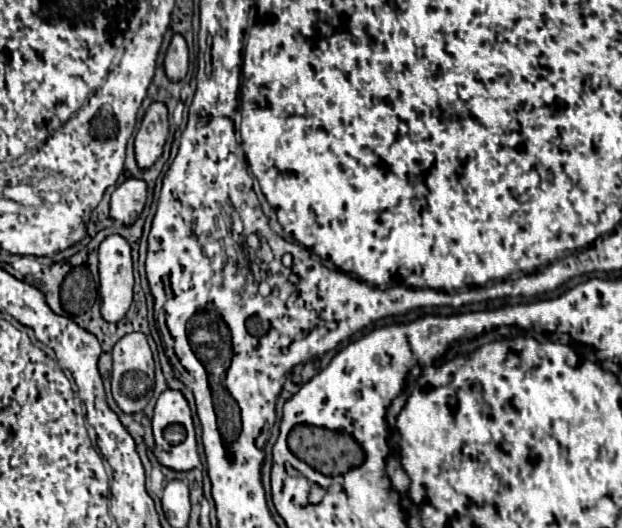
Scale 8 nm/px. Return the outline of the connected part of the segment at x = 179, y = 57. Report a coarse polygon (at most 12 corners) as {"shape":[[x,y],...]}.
{"shape":[[180,34],[172,36],[164,68],[172,80],[188,70],[188,46]]}

